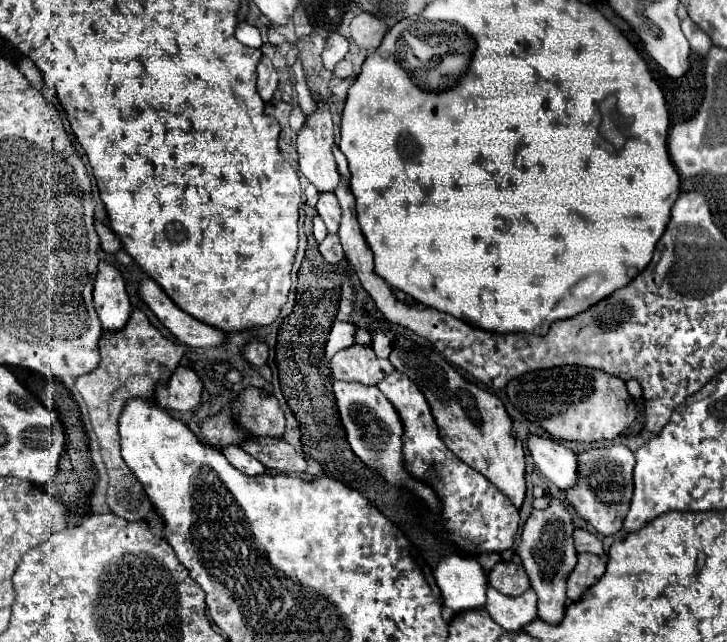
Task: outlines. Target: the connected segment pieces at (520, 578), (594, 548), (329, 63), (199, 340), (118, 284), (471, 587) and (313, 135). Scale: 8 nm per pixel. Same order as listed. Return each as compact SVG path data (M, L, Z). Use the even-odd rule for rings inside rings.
M497 562L487 572L489 584L505 596L521 596L525 590L531 588L525 568L517 562Z
M575 528L573 538L575 538L575 550L577 550L577 554L581 554L581 552L589 552L589 554L603 556L603 544L601 544L601 540L595 538L593 534L589 534L587 530Z
M337 32L331 34L329 40L327 40L327 44L325 44L325 52L321 54L323 66L325 66L327 70L333 70L335 64L337 64L339 60L343 60L347 52L349 52L349 40L343 38L343 36L337 34Z
M151 278L143 280L139 296L179 342L187 346L205 346L205 348L215 348L225 342L225 332L183 312Z
M99 262L93 302L103 330L121 330L129 320L131 302L125 290L125 280L121 272L107 262Z
M447 556L435 568L435 582L441 590L443 604L453 612L483 606L487 594L487 578L479 578L479 562L475 558Z
M317 100L317 110L297 136L299 170L303 176L317 186L319 192L335 192L339 186L339 172L333 158L333 122L329 108Z

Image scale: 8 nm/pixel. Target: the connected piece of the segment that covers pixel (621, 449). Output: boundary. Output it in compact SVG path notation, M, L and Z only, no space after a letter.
M605 444L605 446L593 446L589 450L581 450L577 458L579 458L577 486L565 490L567 504L571 504L575 512L603 536L617 534L621 530L623 518L629 512L629 504L633 496L635 454L623 444Z

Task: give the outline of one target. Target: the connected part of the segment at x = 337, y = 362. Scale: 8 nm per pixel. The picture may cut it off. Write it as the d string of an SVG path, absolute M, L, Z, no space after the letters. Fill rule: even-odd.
M355 344L331 358L331 372L335 380L377 384L395 368L389 360L381 360L369 346Z

